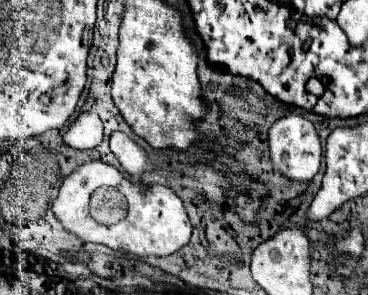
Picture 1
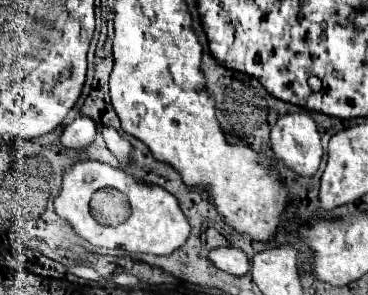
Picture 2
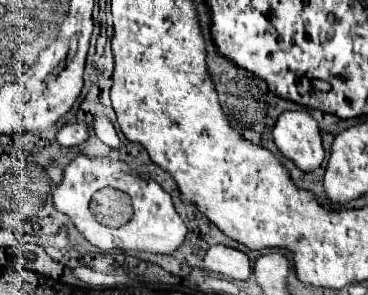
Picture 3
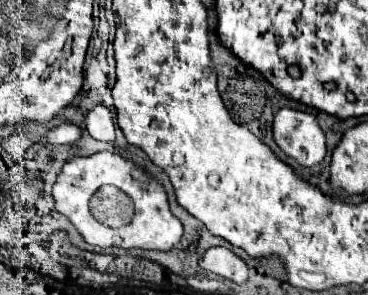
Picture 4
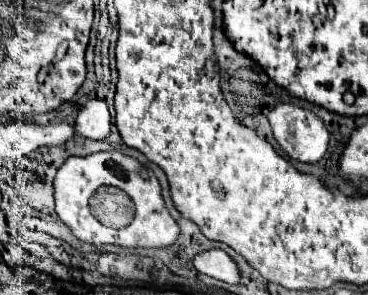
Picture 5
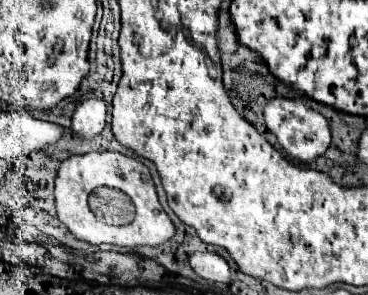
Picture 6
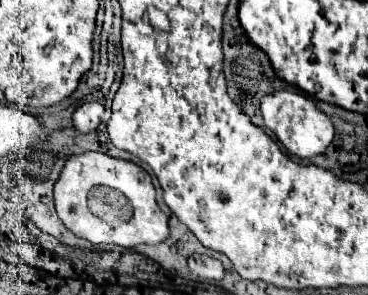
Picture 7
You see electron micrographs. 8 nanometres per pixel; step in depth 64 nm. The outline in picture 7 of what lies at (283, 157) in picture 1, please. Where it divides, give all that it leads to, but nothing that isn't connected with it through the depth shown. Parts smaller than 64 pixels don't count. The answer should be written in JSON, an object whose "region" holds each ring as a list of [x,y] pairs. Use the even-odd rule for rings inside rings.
{"region":[[[294,92],[268,94],[264,96],[260,110],[266,128],[270,128],[276,134],[276,138],[282,142],[282,146],[298,158],[312,158],[322,154],[334,138],[334,128],[330,118],[320,108],[316,108],[316,104],[310,98],[302,94]]]}

